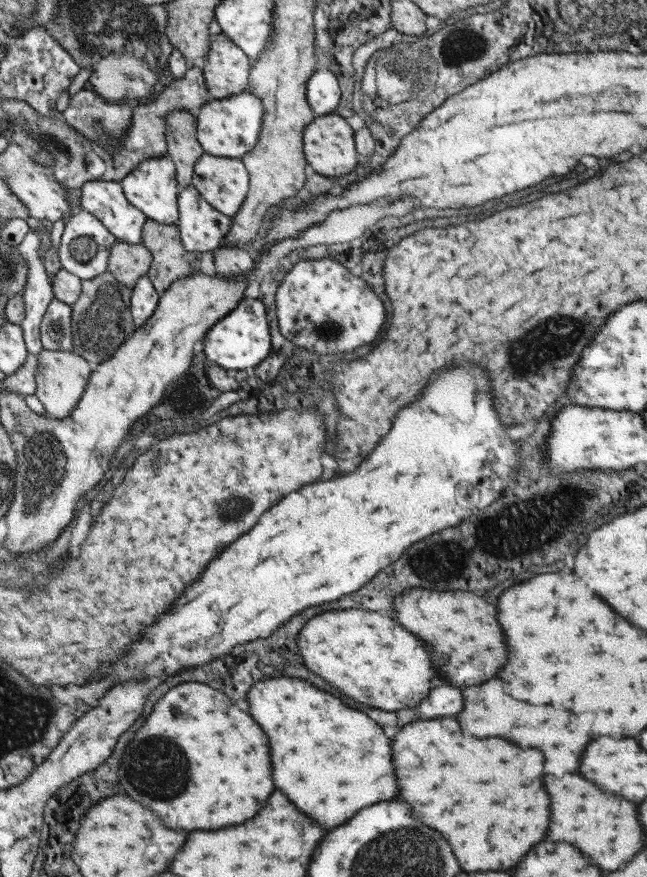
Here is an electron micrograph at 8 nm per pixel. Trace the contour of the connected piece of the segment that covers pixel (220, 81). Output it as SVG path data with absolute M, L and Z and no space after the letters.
M224 33L211 35L210 52L204 59L203 76L212 98L216 100L228 98L228 96L240 94L247 88L252 62L250 57L228 35Z

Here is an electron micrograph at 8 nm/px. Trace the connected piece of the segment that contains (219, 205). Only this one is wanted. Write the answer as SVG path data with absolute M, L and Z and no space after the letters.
M204 153L197 160L192 185L211 206L234 217L249 191L249 174L240 159Z

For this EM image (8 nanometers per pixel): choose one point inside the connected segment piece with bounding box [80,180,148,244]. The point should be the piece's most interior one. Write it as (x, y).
(104, 199)

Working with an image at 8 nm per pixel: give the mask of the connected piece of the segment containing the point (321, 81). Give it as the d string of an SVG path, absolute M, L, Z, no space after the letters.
M316 70L306 82L306 100L316 116L334 112L340 96L338 79L328 70Z

